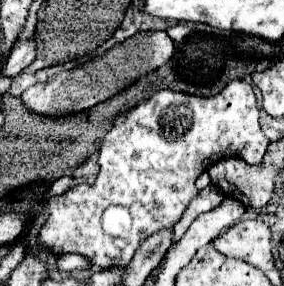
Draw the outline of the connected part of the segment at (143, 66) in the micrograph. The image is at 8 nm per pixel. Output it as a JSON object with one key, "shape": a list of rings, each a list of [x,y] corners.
{"shape":[[[162,30],[138,32],[136,36],[124,40],[122,44],[116,44],[104,56],[92,58],[90,62],[82,64],[80,68],[60,72],[60,74],[52,76],[48,82],[30,86],[28,90],[22,92],[20,98],[30,112],[40,114],[40,116],[60,118],[66,114],[78,114],[82,110],[88,110],[90,106],[96,106],[98,102],[104,102],[106,98],[112,98],[114,94],[126,90],[126,86],[132,86],[136,80],[140,80],[148,72],[158,70],[172,58],[172,54],[174,54],[174,40],[166,32],[162,32]]]}

